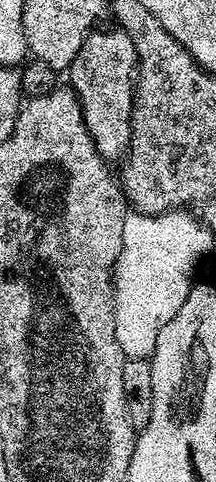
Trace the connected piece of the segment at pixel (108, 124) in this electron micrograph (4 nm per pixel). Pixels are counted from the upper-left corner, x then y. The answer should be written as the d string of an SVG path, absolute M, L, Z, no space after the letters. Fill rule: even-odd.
M105 28L94 29L92 34L87 36L87 40L83 40L83 46L79 48L79 52L75 56L75 60L69 65L67 71L67 77L69 77L68 85L77 93L77 99L81 105L81 111L83 112L83 120L87 124L87 132L91 136L91 140L95 144L95 148L101 157L106 160L124 159L125 154L129 151L129 141L131 140L131 124L129 121L133 119L133 92L135 89L135 79L137 76L137 53L135 52L135 46L131 44L131 36L127 36L127 32L123 32L119 28L113 28L113 30L101 30Z

